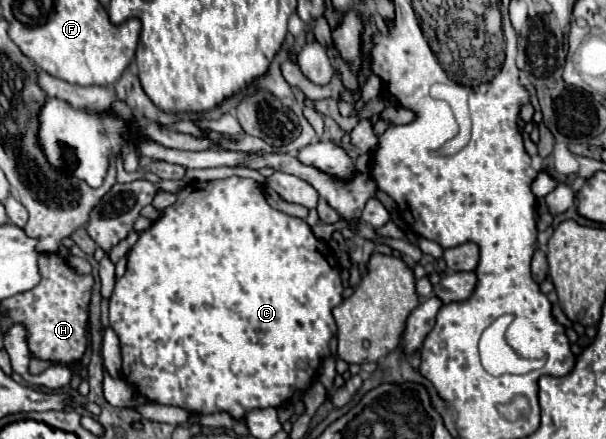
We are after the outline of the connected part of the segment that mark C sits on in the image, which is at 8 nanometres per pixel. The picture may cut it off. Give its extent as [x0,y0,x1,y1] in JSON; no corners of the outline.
[109,177,343,423]

